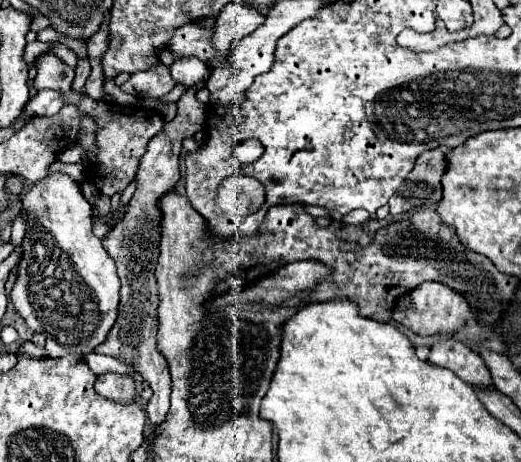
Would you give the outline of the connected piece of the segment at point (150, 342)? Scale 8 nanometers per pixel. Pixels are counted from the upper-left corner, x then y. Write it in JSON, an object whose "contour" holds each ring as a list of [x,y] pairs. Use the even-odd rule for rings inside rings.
{"contour":[[[197,84],[189,88],[181,100],[177,102],[177,116],[165,124],[163,134],[157,134],[149,146],[145,156],[141,158],[139,172],[137,172],[137,190],[127,204],[125,218],[107,234],[103,240],[105,250],[113,256],[117,264],[117,274],[121,280],[121,302],[119,302],[119,316],[113,324],[111,332],[107,334],[105,342],[95,348],[97,354],[109,354],[131,362],[137,374],[149,382],[153,396],[147,404],[147,416],[153,426],[161,426],[165,414],[169,410],[169,394],[171,394],[171,376],[167,374],[167,364],[161,354],[157,354],[155,334],[157,334],[157,284],[155,284],[155,264],[159,258],[159,222],[161,212],[157,208],[157,200],[175,188],[179,182],[179,154],[181,142],[187,136],[205,128],[205,110],[207,106],[195,98],[195,92],[205,86]]]}

